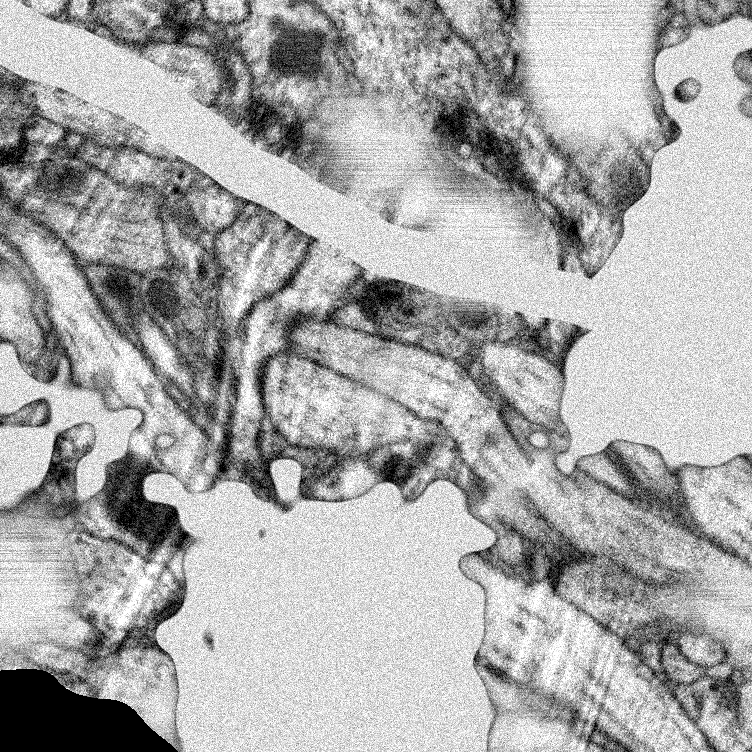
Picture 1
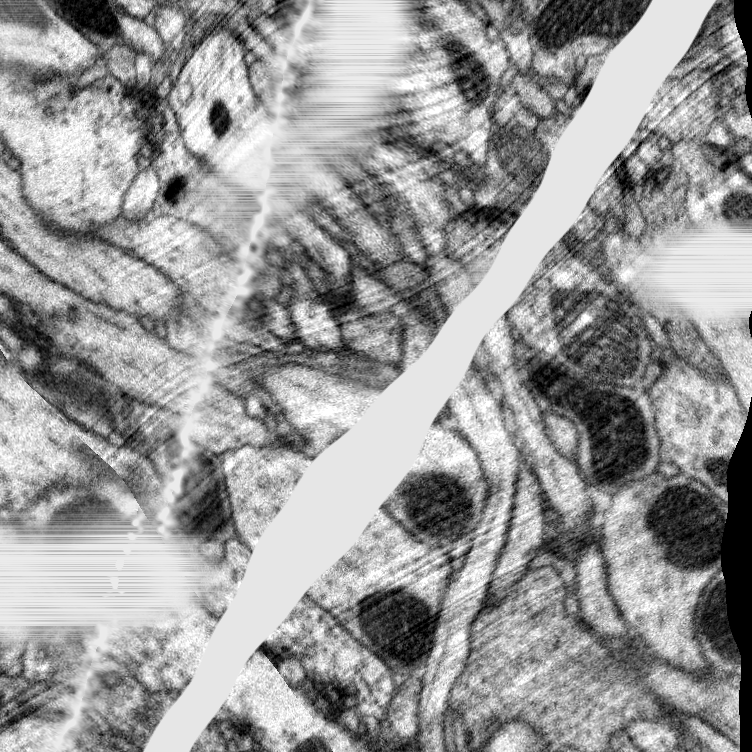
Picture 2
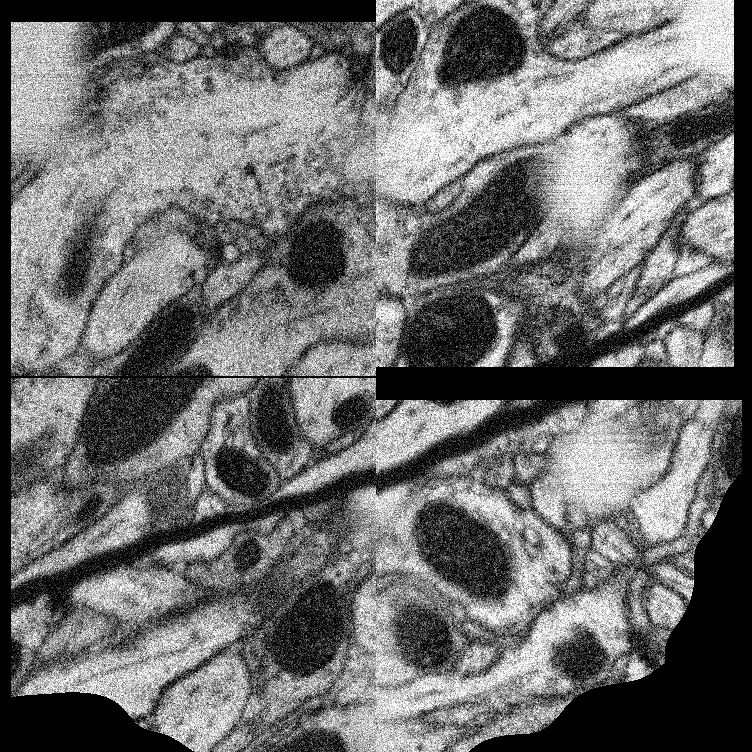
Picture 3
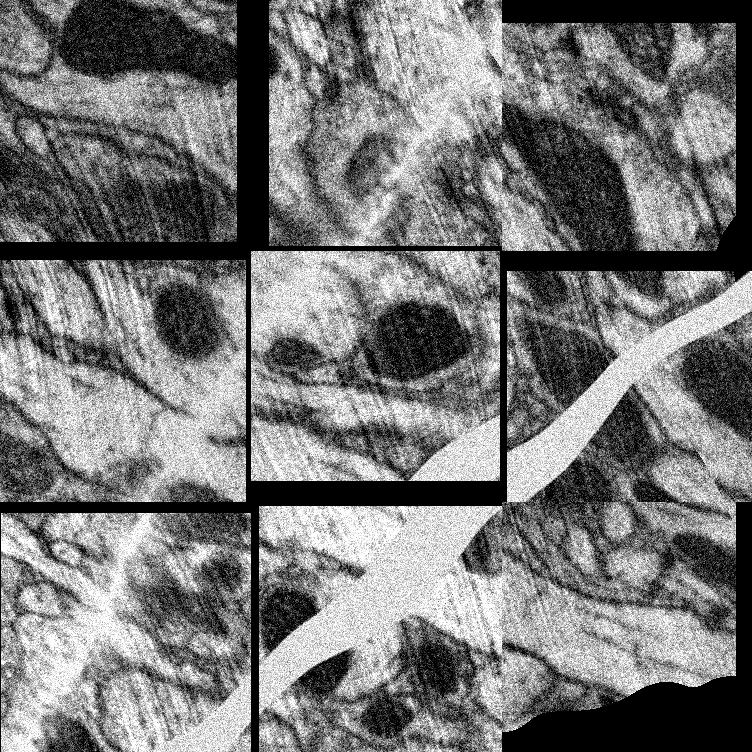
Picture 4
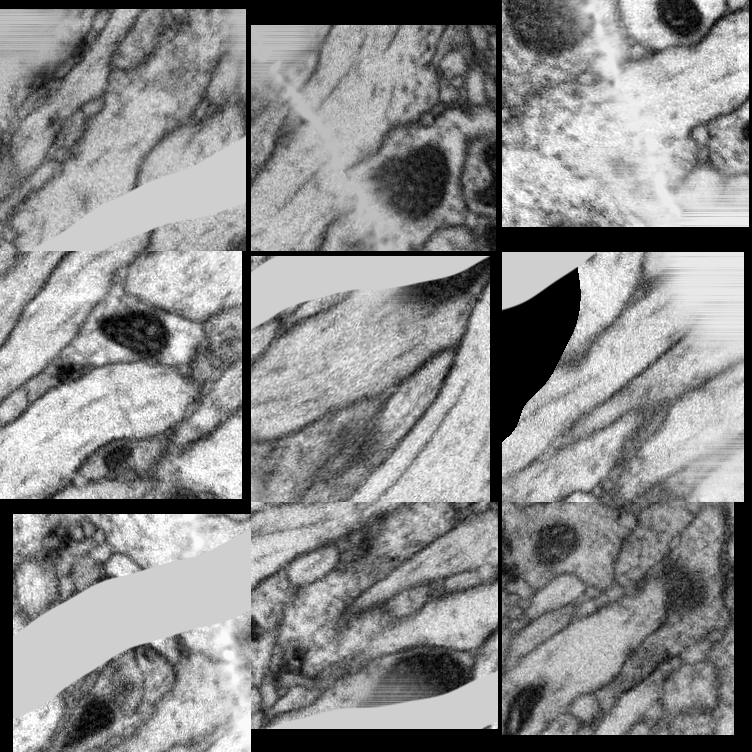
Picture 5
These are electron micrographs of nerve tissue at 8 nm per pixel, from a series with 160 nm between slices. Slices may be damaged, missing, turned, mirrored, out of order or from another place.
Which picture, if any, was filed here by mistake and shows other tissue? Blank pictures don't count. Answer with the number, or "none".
none

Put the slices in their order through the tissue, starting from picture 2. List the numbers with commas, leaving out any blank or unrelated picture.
2, 1, 5, 3, 4

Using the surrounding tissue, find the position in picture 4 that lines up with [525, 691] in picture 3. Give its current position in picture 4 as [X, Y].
[193, 700]

